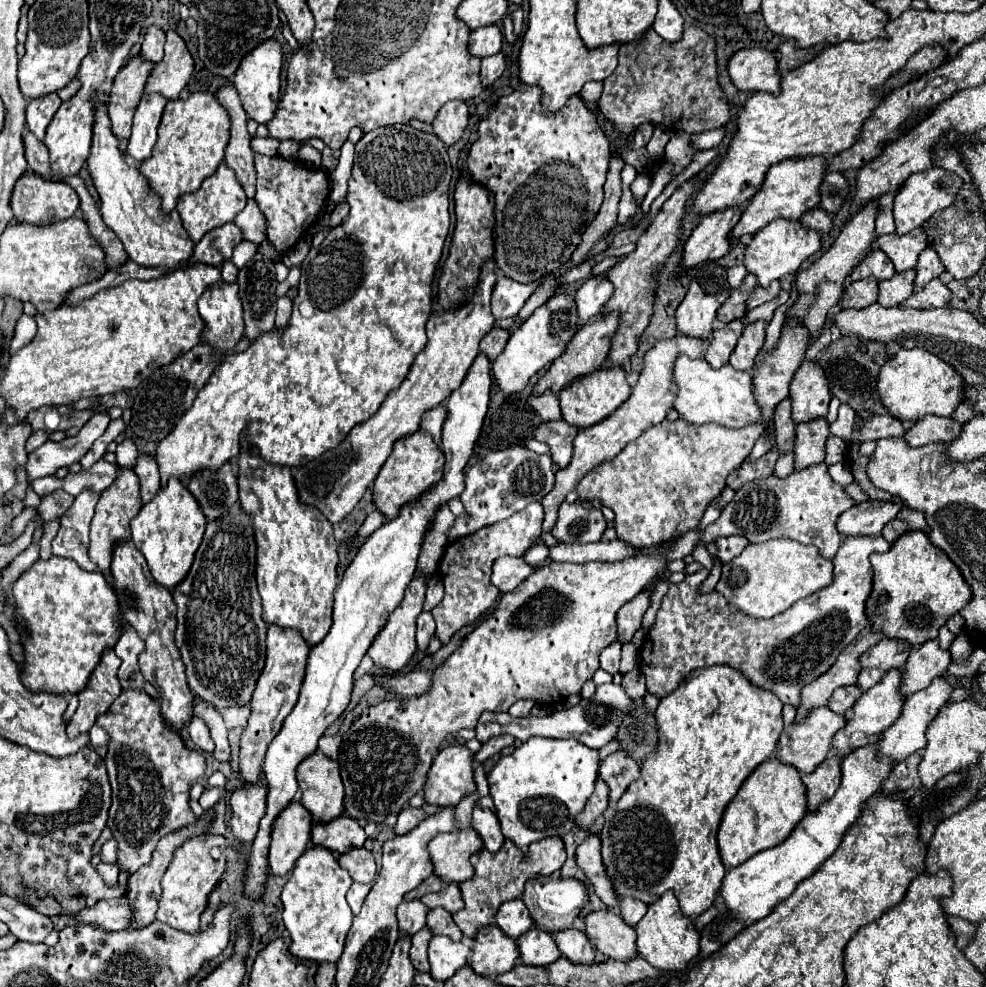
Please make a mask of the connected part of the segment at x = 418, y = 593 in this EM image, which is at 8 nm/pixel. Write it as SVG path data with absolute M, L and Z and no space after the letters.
M414 578L408 584L408 592L404 594L404 600L398 604L398 608L388 618L388 624L374 638L374 642L368 650L368 656L372 658L374 666L378 666L382 672L394 674L394 672L402 670L408 664L408 660L414 656L414 652L416 652L416 636L414 636L416 634L416 618L422 612L424 594L426 594L426 578Z

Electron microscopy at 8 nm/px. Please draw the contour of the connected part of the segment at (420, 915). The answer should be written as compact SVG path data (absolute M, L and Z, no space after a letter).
M420 900L402 902L396 910L400 936L414 936L418 930L422 930L426 926L424 924L426 912L428 912L428 908L424 908L424 904Z

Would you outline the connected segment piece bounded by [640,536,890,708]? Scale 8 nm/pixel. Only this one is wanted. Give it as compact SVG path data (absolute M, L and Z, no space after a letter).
M882 536L844 538L834 562L834 582L792 604L786 612L760 620L746 616L720 592L700 594L706 568L686 576L680 584L670 584L656 622L648 632L652 642L650 662L640 664L646 690L664 698L696 668L728 664L740 670L754 686L770 690L782 704L798 708L800 690L830 670L840 652L860 634L866 620L866 598L872 592L870 554L888 552L890 544Z

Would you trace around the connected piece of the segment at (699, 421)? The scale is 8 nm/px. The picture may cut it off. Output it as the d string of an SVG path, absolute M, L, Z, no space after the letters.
M678 356L674 364L672 382L678 386L674 410L688 424L702 426L708 422L716 422L728 428L742 428L744 424L760 420L760 410L754 402L750 372L734 370L730 364L714 370L704 358L690 360L688 356Z

